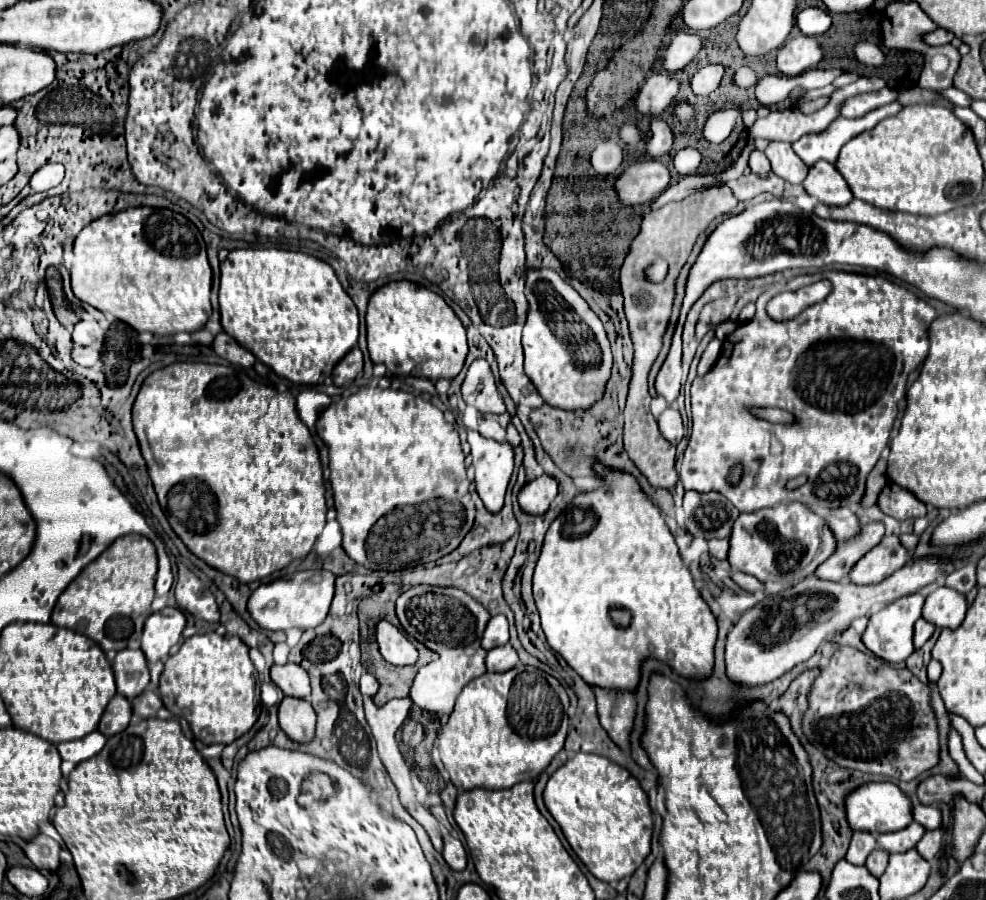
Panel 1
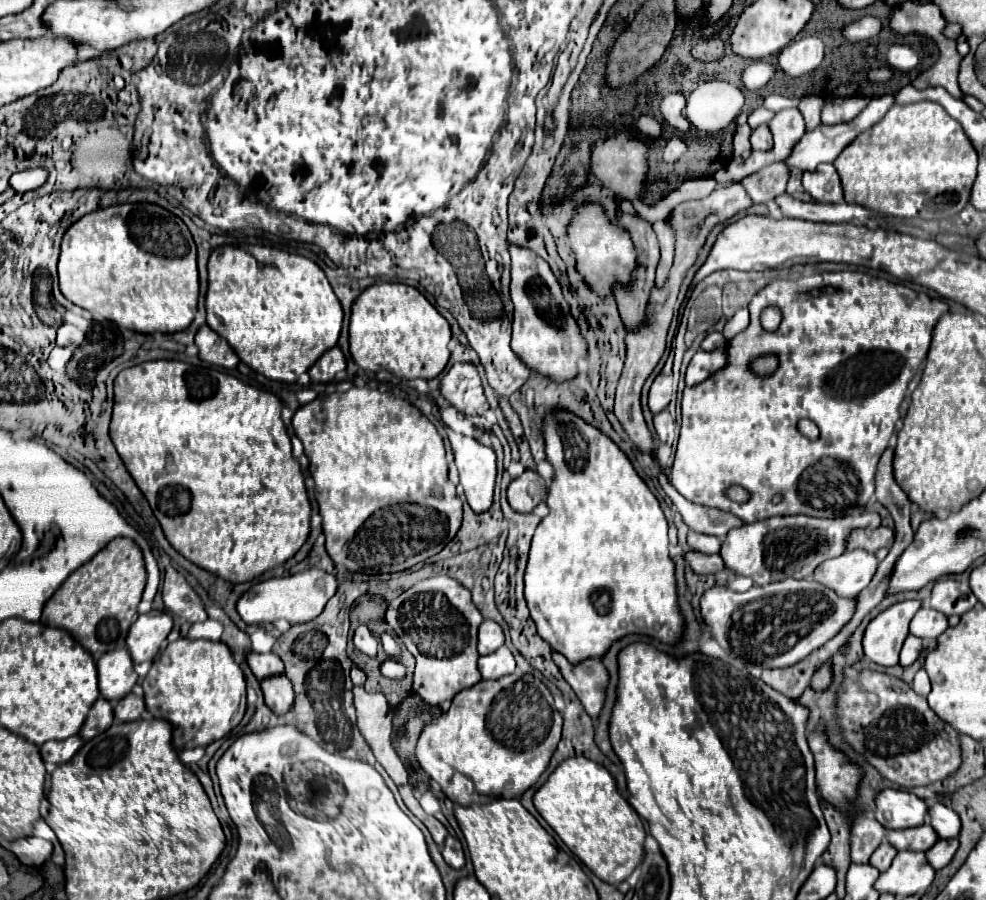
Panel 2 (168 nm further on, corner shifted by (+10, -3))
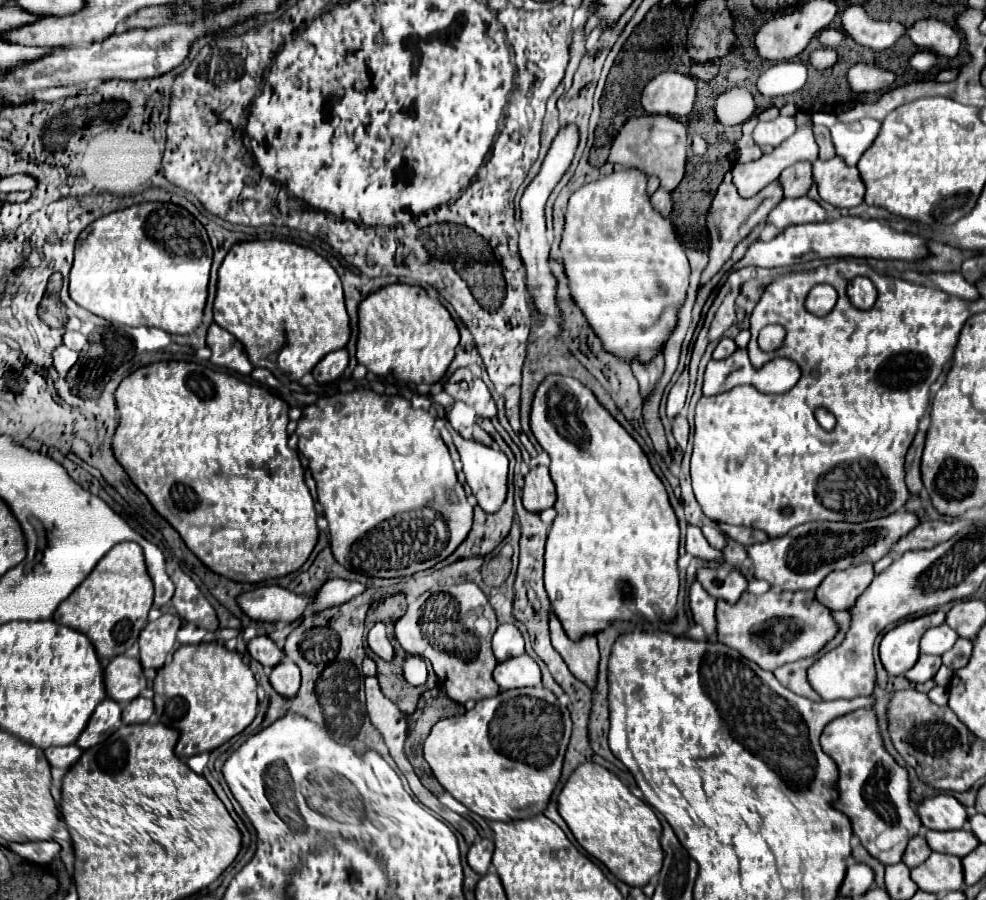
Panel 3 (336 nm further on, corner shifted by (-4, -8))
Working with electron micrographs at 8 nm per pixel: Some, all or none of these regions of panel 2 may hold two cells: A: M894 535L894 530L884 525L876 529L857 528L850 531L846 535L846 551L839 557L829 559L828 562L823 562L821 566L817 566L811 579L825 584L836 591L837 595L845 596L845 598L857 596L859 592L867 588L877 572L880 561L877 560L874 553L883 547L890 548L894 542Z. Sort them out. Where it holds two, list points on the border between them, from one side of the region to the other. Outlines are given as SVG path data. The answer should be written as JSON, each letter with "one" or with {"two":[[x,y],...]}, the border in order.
{"A":{"two":[[846,550],[863,549],[873,553]]}}

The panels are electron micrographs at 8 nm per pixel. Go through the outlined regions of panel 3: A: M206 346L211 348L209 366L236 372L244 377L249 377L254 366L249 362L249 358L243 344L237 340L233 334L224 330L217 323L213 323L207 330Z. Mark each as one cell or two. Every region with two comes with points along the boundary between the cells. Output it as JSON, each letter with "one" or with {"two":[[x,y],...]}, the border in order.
{"A":"one"}

